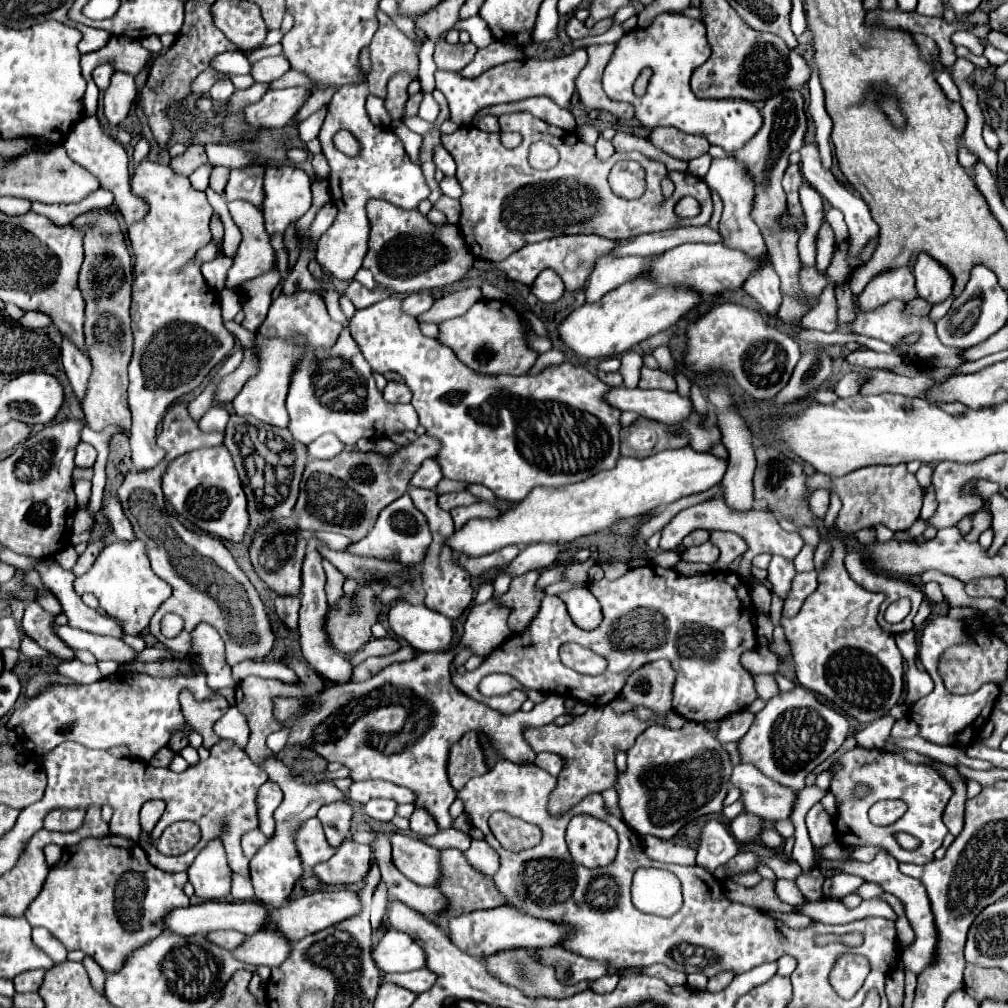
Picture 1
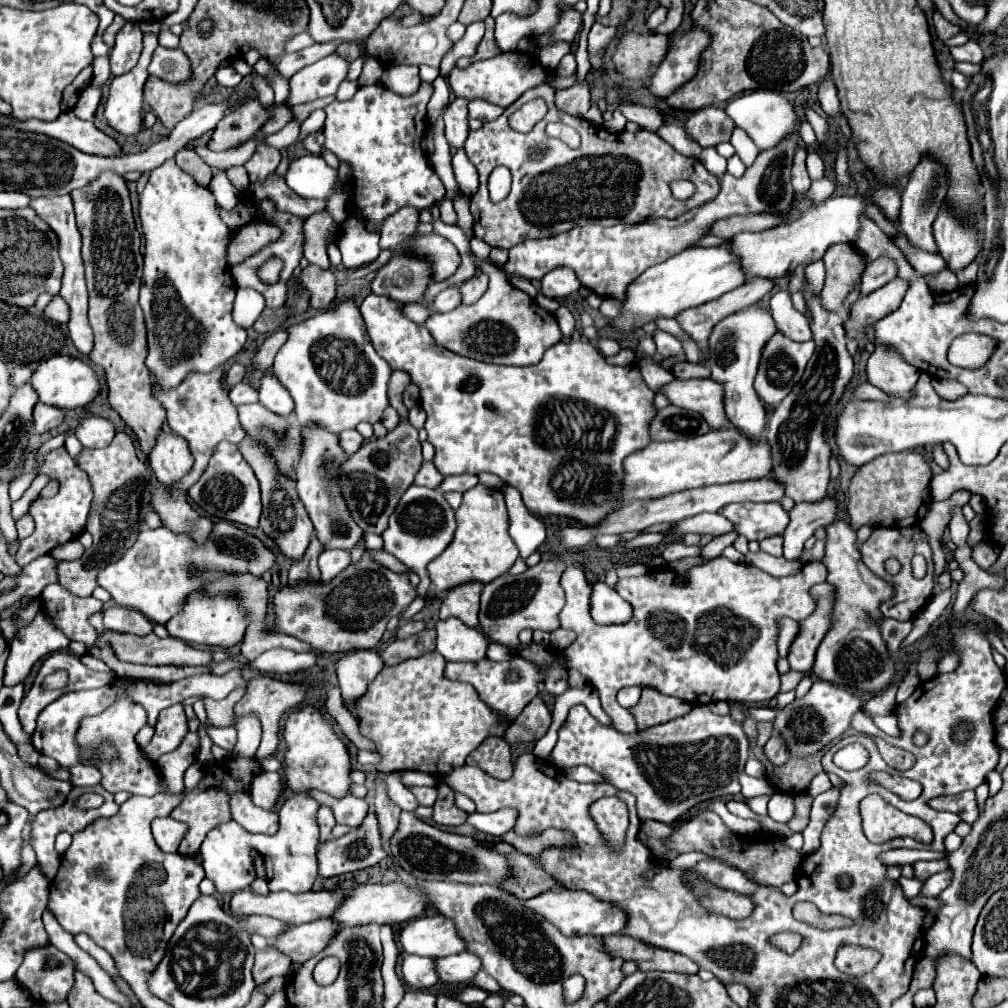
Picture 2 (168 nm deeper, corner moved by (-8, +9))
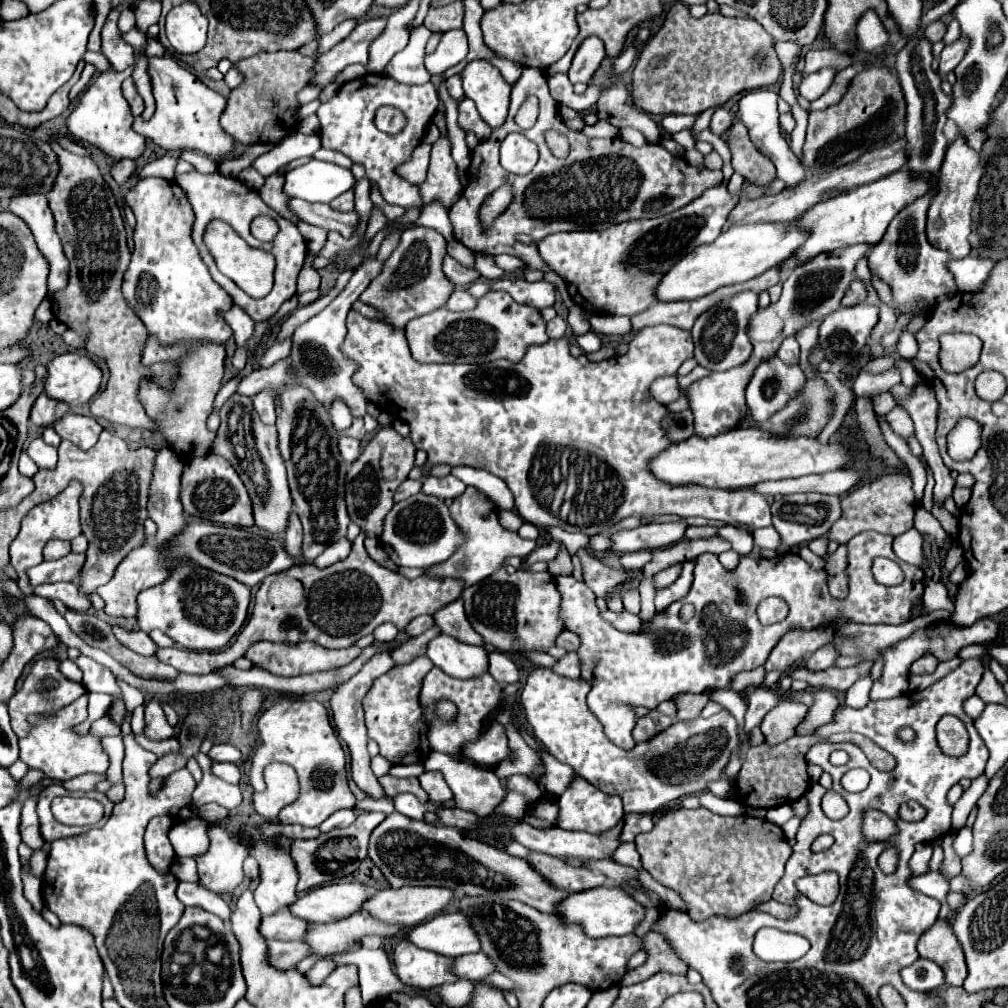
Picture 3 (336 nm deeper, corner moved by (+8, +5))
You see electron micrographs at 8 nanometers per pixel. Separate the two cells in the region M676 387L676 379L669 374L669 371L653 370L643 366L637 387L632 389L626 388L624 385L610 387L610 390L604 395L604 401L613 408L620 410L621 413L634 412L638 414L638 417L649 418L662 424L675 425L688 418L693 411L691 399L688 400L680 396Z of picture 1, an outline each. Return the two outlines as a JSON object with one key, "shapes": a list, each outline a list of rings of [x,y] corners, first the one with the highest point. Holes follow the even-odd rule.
{"shapes":[[[[643,366],[637,387],[643,389],[676,391],[677,384],[676,379],[669,374],[669,371],[664,371],[661,369],[653,370],[652,368]]],[[[610,387],[604,401],[621,413],[634,412],[638,417],[667,425],[679,424],[693,411],[691,399],[683,398],[677,391],[662,389]]]]}

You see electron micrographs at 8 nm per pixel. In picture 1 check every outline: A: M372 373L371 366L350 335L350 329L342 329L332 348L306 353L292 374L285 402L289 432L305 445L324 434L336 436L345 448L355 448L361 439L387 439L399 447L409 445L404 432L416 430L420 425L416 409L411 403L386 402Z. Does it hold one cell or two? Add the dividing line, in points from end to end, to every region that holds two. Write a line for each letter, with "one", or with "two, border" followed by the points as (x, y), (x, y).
A: one

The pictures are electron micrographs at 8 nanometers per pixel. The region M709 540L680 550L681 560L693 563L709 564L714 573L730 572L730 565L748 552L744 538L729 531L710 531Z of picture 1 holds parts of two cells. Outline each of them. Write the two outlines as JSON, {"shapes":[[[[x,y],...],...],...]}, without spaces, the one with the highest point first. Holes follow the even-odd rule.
{"shapes":[[[[710,531],[709,538],[716,543],[719,553],[717,559],[710,565],[714,573],[730,572],[730,565],[748,552],[748,544],[744,538],[729,531]]],[[[709,539],[700,546],[692,546],[692,548],[682,548],[680,550],[681,560],[693,563],[704,563],[712,565],[717,559],[719,549],[717,549],[716,543]]]]}

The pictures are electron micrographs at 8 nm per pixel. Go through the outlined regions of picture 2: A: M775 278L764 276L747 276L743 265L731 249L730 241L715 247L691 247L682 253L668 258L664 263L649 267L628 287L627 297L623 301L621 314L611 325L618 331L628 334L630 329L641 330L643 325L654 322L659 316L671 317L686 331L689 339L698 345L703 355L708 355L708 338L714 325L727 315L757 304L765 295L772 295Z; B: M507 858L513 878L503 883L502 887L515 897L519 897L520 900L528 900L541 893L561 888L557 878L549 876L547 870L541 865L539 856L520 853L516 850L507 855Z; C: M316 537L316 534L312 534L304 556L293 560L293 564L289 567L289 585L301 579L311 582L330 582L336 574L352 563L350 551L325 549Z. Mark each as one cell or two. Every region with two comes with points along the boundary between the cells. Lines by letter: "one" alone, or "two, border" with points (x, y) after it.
A: two, border (748, 277), (731, 290), (697, 306), (686, 308), (673, 318)
B: one
C: two, border (325, 549), (318, 556), (317, 561), (320, 580)

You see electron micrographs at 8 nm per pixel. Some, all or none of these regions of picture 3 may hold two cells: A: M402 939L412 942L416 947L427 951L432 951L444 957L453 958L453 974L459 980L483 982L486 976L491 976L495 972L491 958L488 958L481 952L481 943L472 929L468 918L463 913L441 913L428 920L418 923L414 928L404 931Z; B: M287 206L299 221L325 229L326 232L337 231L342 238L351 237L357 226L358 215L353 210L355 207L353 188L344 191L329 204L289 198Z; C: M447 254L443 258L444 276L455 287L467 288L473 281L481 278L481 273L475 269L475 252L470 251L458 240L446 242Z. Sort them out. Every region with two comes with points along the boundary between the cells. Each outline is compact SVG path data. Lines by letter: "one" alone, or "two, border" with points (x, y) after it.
A: two, border (480, 952), (469, 952), (453, 958)
B: two, border (329, 203), (336, 210), (353, 210)
C: two, border (447, 254), (464, 266), (475, 270)

